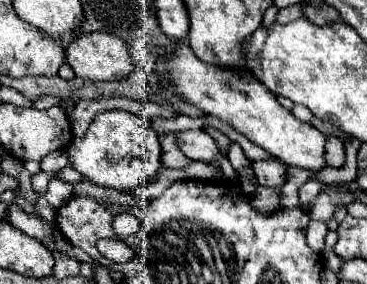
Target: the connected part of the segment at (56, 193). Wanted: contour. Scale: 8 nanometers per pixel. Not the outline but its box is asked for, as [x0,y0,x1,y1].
[46,178,76,208]

